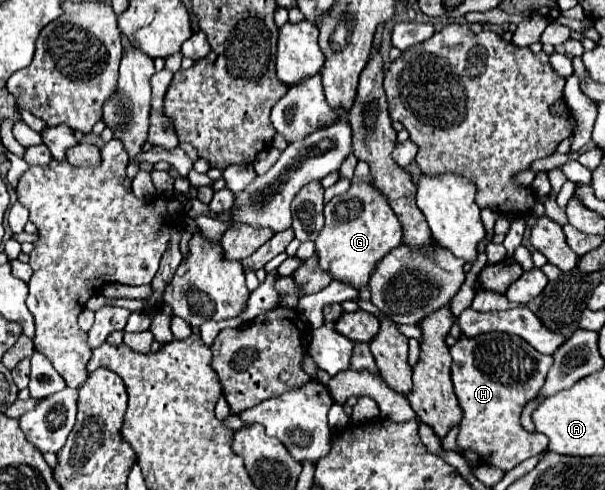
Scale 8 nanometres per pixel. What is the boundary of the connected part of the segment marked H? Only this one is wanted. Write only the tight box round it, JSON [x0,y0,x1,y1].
[452,332,552,470]

